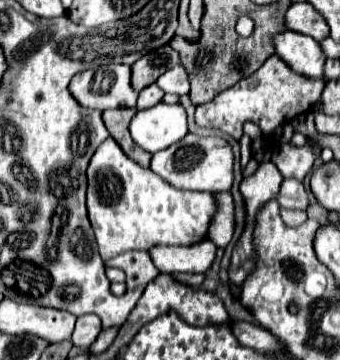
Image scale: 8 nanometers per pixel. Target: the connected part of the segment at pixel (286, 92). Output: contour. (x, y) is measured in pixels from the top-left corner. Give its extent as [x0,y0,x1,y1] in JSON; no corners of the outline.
[194,55,324,139]

